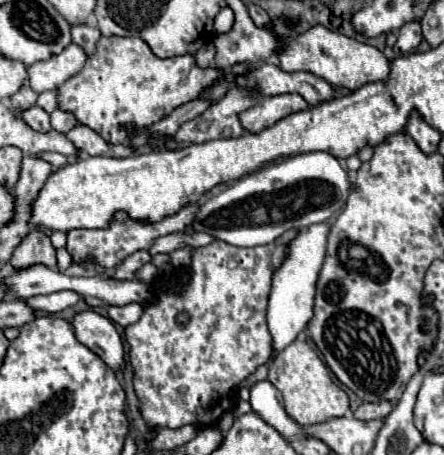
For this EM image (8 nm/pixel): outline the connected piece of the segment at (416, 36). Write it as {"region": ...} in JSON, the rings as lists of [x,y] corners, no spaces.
{"region":[[[405,23],[405,25],[397,31],[397,43],[395,43],[393,51],[399,53],[399,55],[413,53],[413,51],[419,47],[421,41],[423,41],[421,25],[419,25],[419,23]]]}

